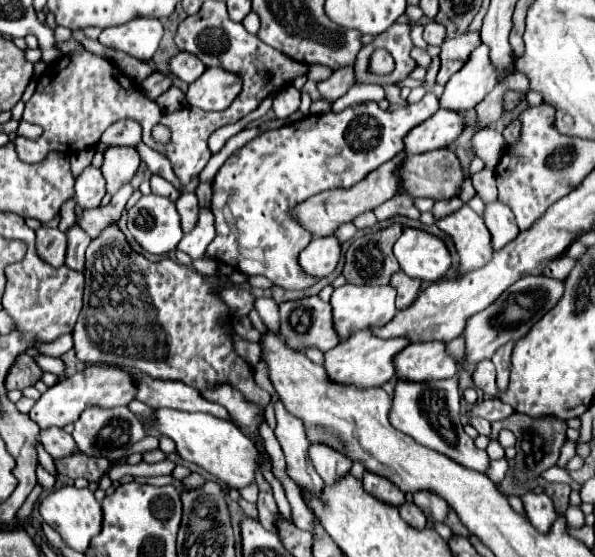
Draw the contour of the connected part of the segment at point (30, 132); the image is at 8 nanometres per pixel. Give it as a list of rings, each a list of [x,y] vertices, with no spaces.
[[[20,120],[20,124],[17,130],[17,134],[29,139],[35,139],[39,137],[43,132],[43,129],[38,125],[30,124],[24,120]]]

